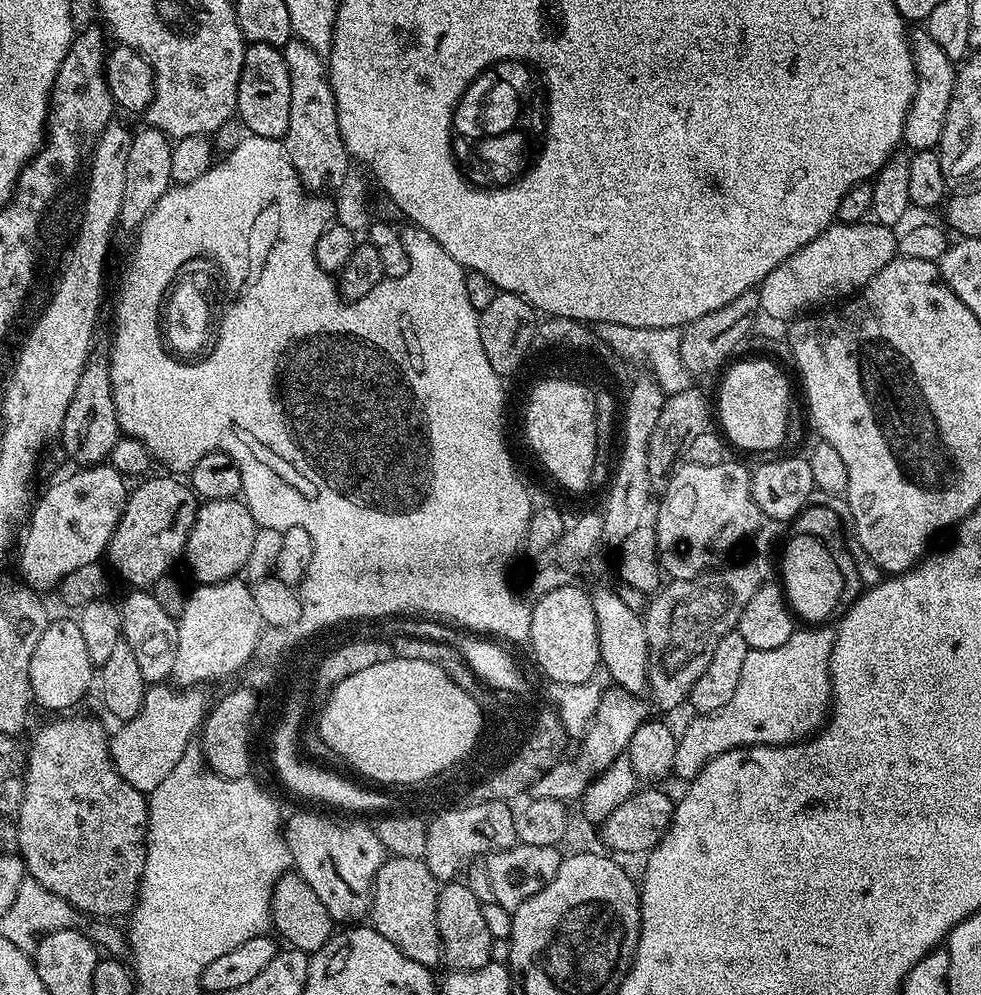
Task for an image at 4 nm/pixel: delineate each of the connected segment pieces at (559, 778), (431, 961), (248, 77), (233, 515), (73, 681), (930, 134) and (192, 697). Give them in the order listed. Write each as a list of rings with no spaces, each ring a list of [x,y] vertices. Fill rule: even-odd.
[[[609,687],[601,695],[596,713],[592,715],[588,729],[579,741],[580,753],[573,760],[561,759],[550,770],[546,770],[532,783],[531,795],[535,799],[554,798],[571,802],[583,797],[584,789],[596,779],[600,773],[610,767],[614,761],[621,759],[628,751],[630,738],[634,738],[634,730],[649,719],[650,712],[646,705],[631,692],[623,692],[621,688]]]
[[[389,855],[384,865],[378,870],[376,880],[372,884],[372,907],[370,924],[386,942],[394,942],[406,958],[414,958],[428,969],[435,969],[442,960],[436,907],[441,885],[430,874],[421,858],[402,858]]]
[[[266,42],[248,44],[245,47],[242,74],[238,78],[236,116],[248,127],[251,135],[283,141],[286,126],[290,126],[290,70],[286,70],[286,58],[281,49]]]
[[[243,499],[235,500],[210,500],[201,503],[196,510],[194,526],[188,535],[188,541],[184,547],[183,559],[188,560],[188,568],[192,571],[192,576],[196,579],[197,585],[218,584],[223,580],[230,580],[239,577],[245,571],[248,559],[250,558],[250,549],[254,542],[254,534],[258,525],[250,514],[248,505]]]
[[[53,619],[48,625],[48,629],[38,641],[38,646],[34,649],[33,657],[30,658],[29,686],[31,688],[31,699],[41,704],[44,708],[49,708],[49,713],[64,714],[72,708],[88,692],[88,687],[94,684],[94,665],[90,662],[90,656],[86,651],[86,642],[82,639],[82,630],[78,630],[76,620],[56,620]]]
[[[913,27],[910,32],[910,43],[918,83],[912,105],[906,114],[903,143],[909,144],[907,147],[912,152],[926,152],[935,149],[942,138],[942,126],[946,122],[946,110],[950,110],[950,98],[956,85],[958,68],[942,50],[942,46],[938,46],[938,42],[930,38],[927,27]]]
[[[164,682],[151,685],[145,691],[140,713],[123,721],[117,727],[120,729],[111,733],[108,749],[112,755],[112,764],[120,777],[134,786],[134,790],[150,794],[166,779],[170,770],[178,766],[182,754],[201,729],[210,707],[210,699],[204,692],[207,691],[200,686],[181,688]]]

